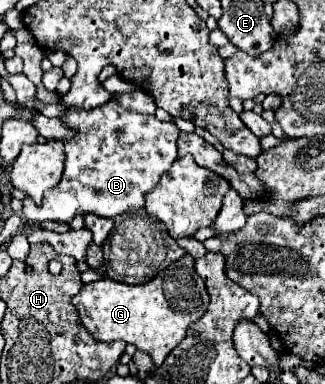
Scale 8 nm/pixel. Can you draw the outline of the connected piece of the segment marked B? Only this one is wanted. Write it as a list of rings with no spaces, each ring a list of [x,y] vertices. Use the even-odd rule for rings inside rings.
[[[116,102],[92,110],[70,108],[62,120],[78,130],[78,136],[66,140],[66,168],[56,188],[44,194],[42,206],[36,206],[30,198],[24,200],[22,214],[32,224],[44,220],[72,222],[76,214],[100,214],[104,218],[116,218],[128,210],[138,210],[146,202],[146,194],[156,188],[160,176],[178,158],[176,140],[178,126],[174,122],[160,122],[150,114],[138,114],[122,108]]]

